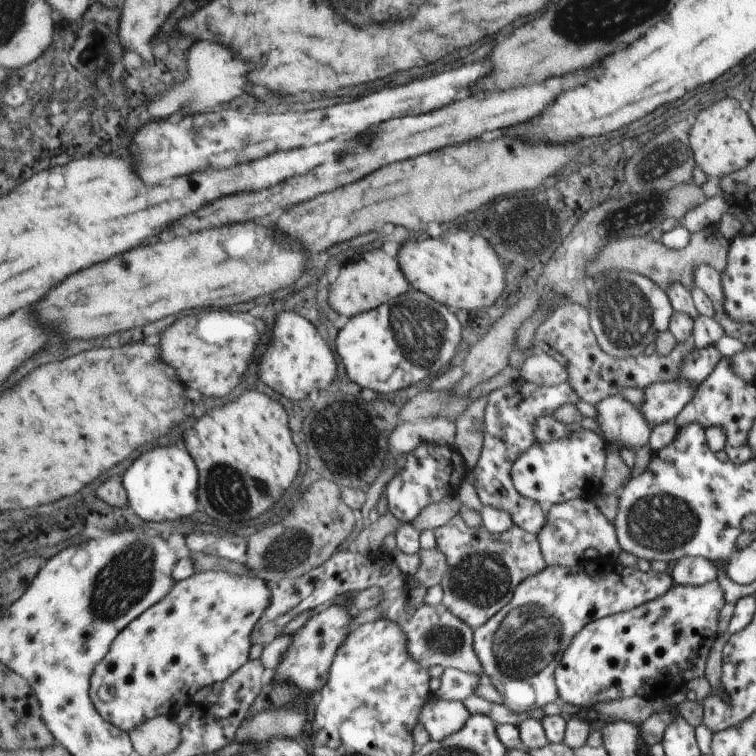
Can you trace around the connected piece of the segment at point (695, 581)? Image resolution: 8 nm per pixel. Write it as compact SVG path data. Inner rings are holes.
M682 556L671 568L672 581L675 585L699 585L716 580L718 567L703 557Z

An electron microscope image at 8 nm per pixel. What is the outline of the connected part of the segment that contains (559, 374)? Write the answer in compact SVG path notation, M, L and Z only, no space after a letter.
M535 351L528 356L518 369L518 378L542 387L563 384L567 380L565 369L548 354Z

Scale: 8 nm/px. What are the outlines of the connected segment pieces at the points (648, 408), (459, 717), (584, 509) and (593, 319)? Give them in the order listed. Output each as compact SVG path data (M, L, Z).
M685 380L656 382L641 389L643 400L636 409L645 418L645 422L655 428L663 422L674 420L686 402L691 400L698 386L689 386Z
M433 697L425 708L421 708L420 720L430 740L440 741L457 732L469 715L461 701L442 701Z
M574 498L550 505L546 510L547 522L537 532L540 552L547 566L565 566L571 568L583 557L585 550L593 548L599 555L617 557L619 544L615 536L615 527L609 522L591 500Z
M609 270L592 281L588 292L587 319L599 348L609 356L625 358L642 354L655 336L667 330L671 314L670 300L655 282L637 273Z

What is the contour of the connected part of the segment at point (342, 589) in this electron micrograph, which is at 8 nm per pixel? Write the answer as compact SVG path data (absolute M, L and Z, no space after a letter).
M352 547L339 549L321 564L320 567L299 577L283 577L277 580L267 580L272 589L272 603L261 616L253 632L253 644L271 644L277 637L283 635L285 626L299 614L316 609L324 604L344 600L358 591L377 586L381 588L381 600L377 604L379 616L389 622L399 624L408 634L408 650L412 657L425 668L442 666L469 674L477 674L483 678L480 658L473 649L472 629L459 617L453 616L443 605L429 606L424 603L427 589L414 577L404 577L391 562L370 561L368 556L357 553Z

